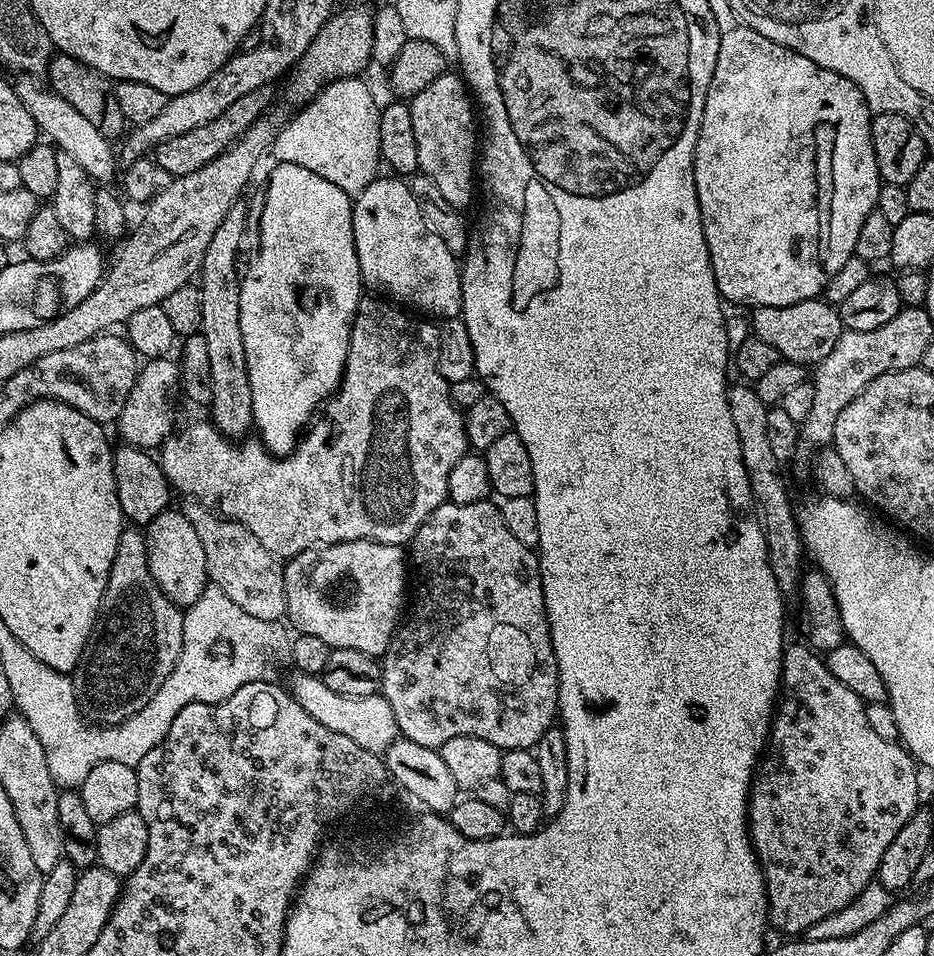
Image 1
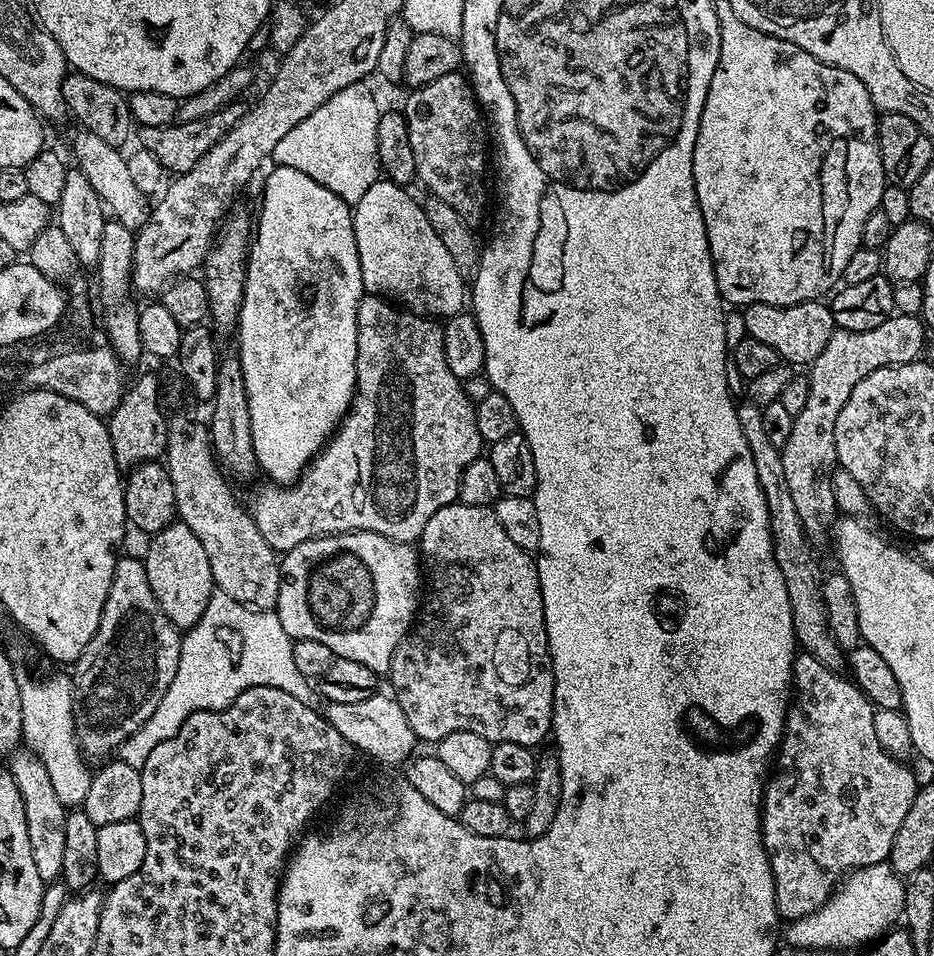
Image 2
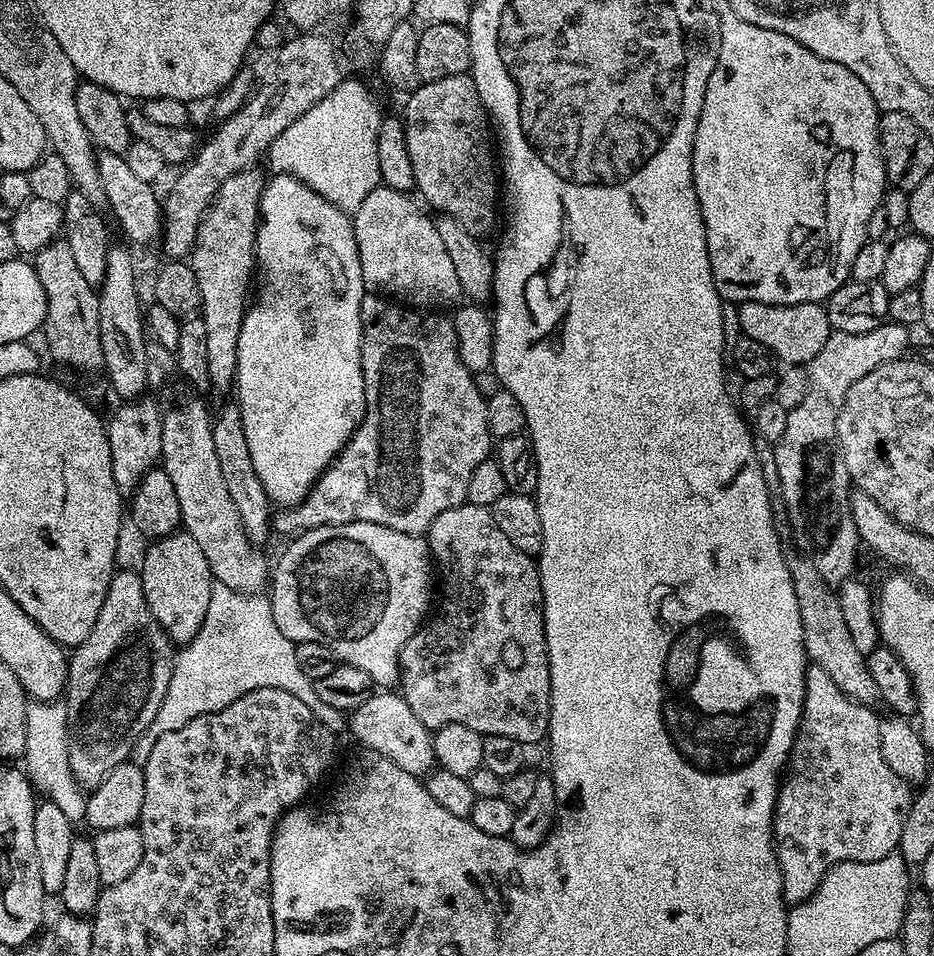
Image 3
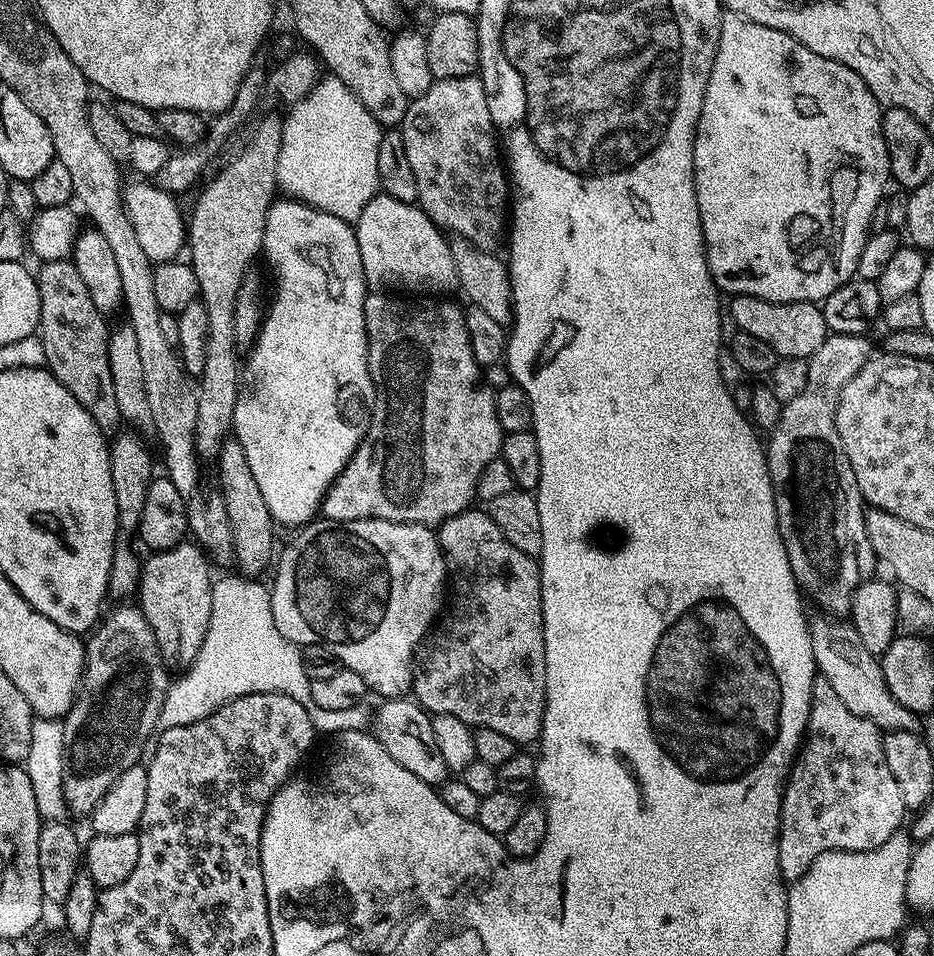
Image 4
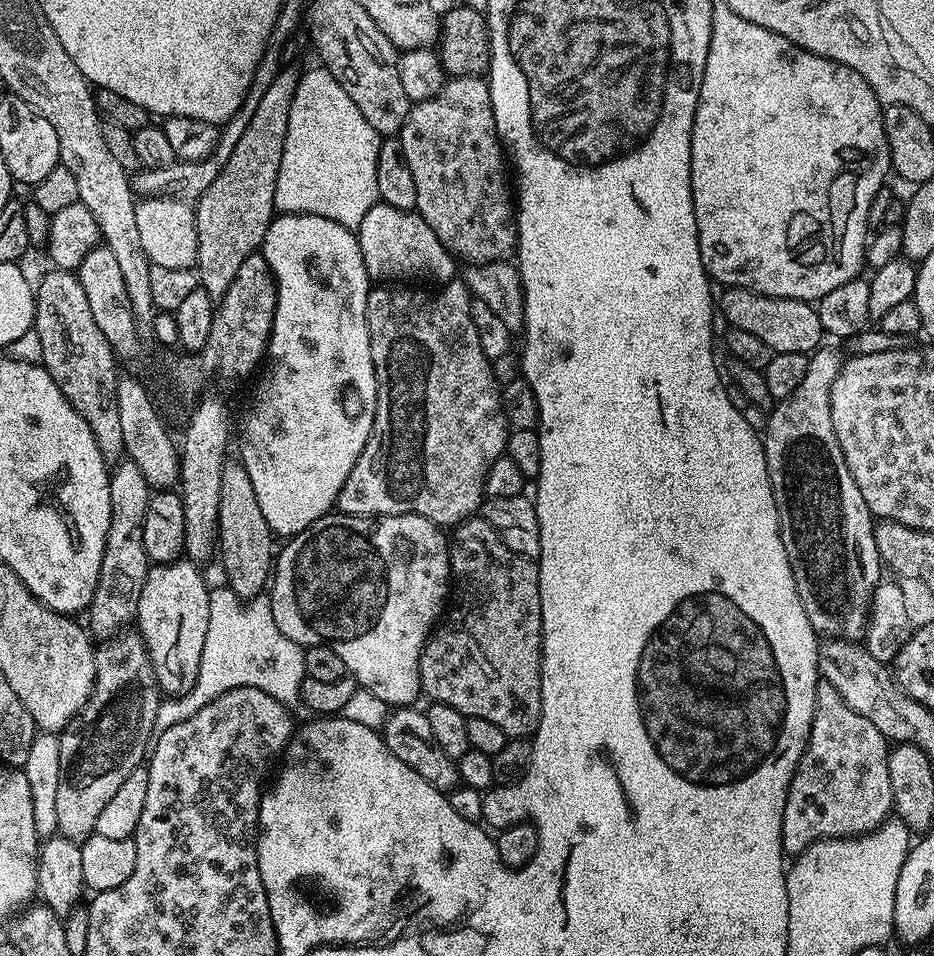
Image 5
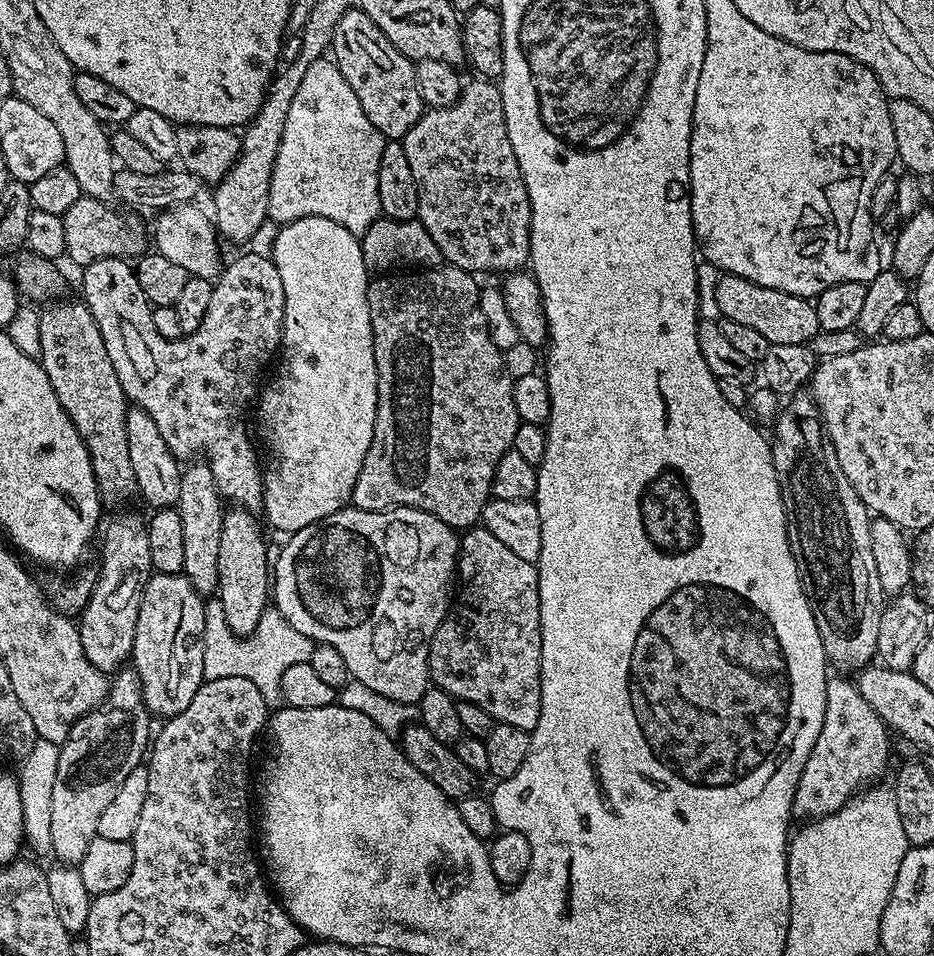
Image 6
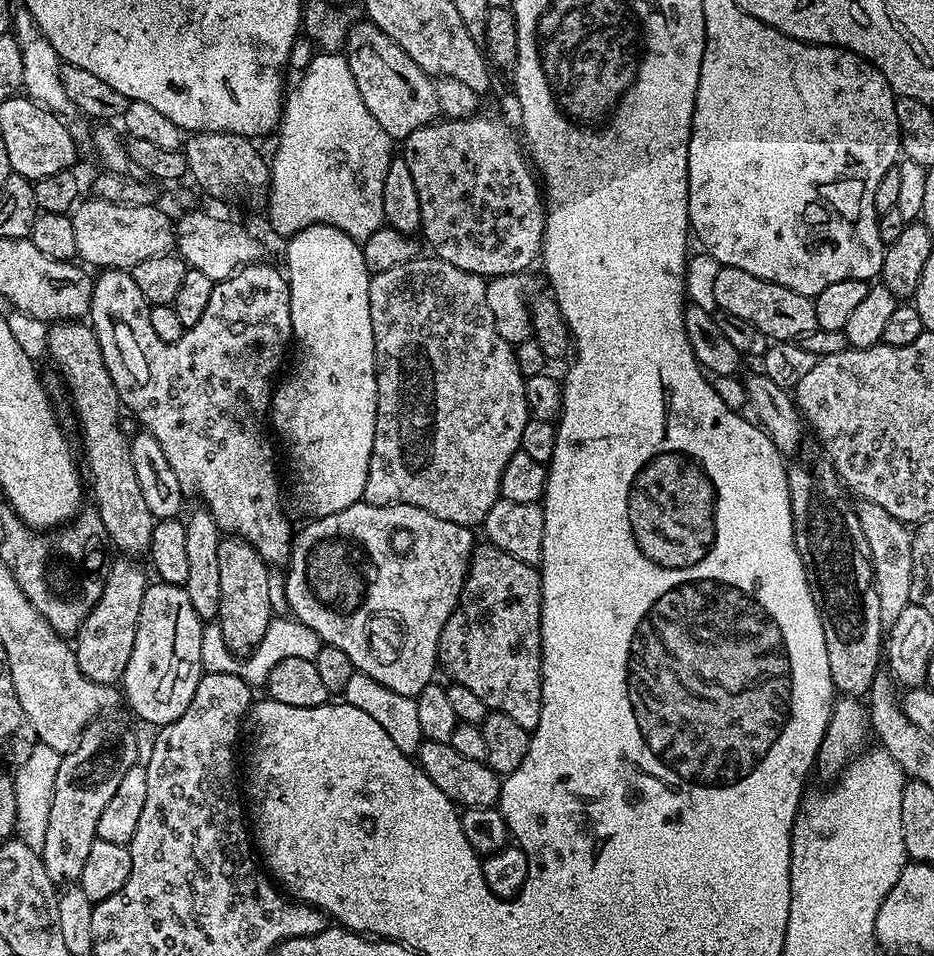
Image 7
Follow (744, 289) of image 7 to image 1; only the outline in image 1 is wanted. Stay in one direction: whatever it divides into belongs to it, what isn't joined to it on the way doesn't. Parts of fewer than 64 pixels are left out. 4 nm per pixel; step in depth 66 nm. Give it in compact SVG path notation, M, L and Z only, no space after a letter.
M820 298L803 300L790 306L756 306L751 312L751 335L774 346L785 361L803 366L815 366L824 360L838 342L842 331L839 311Z

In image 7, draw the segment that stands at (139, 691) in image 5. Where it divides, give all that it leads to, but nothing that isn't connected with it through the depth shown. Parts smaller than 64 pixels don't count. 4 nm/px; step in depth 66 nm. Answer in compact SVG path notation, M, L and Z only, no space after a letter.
M105 714L91 720L78 742L68 752L63 753L58 766L58 778L54 782L54 802L50 802L50 823L46 829L46 846L42 846L40 857L44 860L46 874L56 885L65 882L79 881L82 866L86 866L86 858L90 854L90 846L97 840L98 818L103 808L110 803L110 797L118 790L126 770L130 770L138 762L136 756L136 732L120 716Z

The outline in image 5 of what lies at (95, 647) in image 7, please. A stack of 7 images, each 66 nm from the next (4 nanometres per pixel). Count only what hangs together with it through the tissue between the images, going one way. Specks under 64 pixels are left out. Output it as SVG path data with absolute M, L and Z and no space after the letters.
M124 458L113 469L108 485L110 486L110 530L106 534L98 586L94 590L92 603L86 609L87 631L97 641L100 639L100 642L107 642L121 635L122 629L135 621L138 598L150 567L146 546L142 546L142 526L146 522L146 506L150 495L148 483L142 478L138 466L134 466L132 460Z

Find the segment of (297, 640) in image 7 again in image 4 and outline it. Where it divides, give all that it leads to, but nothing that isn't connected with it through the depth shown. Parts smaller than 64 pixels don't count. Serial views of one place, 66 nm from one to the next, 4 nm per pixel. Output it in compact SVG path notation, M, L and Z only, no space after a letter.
M228 576L212 585L210 622L198 654L187 667L188 674L164 693L160 711L161 729L190 726L209 716L215 708L251 692L269 692L311 705L309 678L302 670L300 648L274 626L272 594L267 583Z

